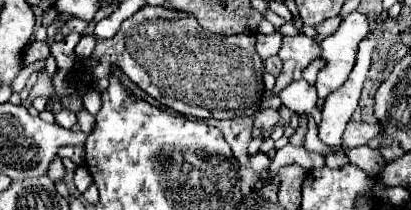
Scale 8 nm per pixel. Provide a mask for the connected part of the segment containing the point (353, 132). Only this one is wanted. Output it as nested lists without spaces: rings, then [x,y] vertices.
[[[349,120],[342,135],[342,144],[346,149],[359,148],[369,144],[377,134],[379,134],[379,124]]]

